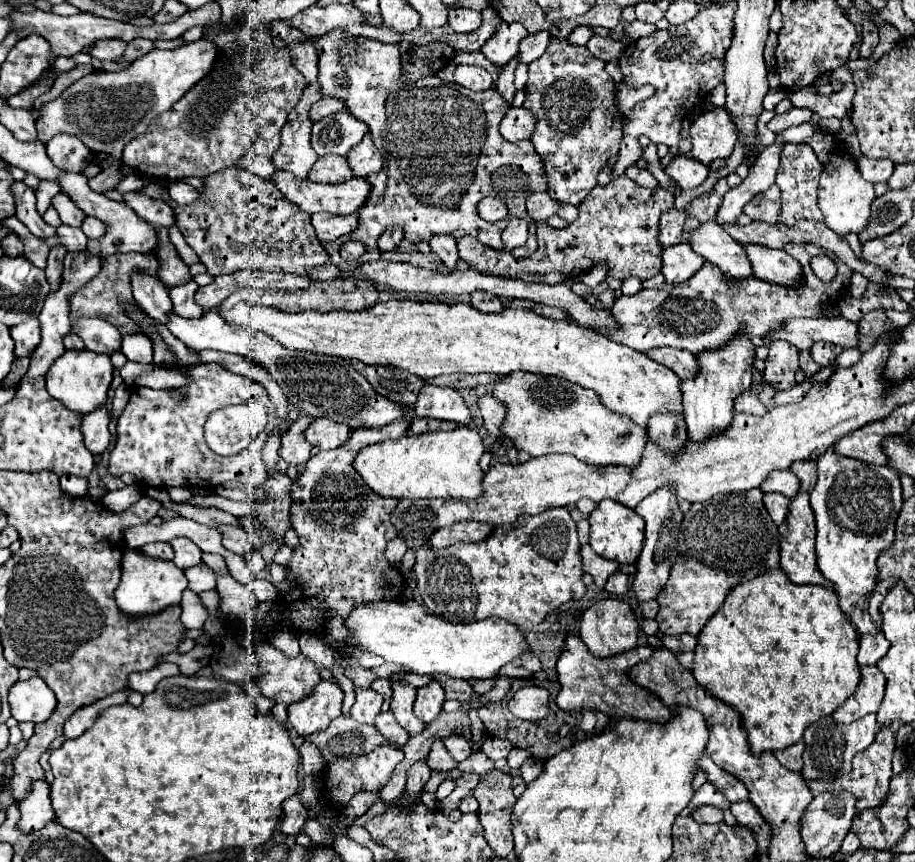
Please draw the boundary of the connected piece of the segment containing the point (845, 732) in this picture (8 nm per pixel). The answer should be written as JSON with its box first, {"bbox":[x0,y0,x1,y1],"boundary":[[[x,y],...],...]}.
{"bbox":[801,713,881,783],"boundary":[[[875,713],[859,719],[859,721],[853,721],[849,725],[841,725],[841,723],[835,723],[831,717],[823,717],[821,721],[813,723],[807,727],[805,735],[803,735],[803,741],[805,741],[805,753],[803,753],[803,769],[801,769],[801,777],[809,783],[809,781],[815,781],[815,779],[821,779],[821,781],[833,781],[835,777],[843,777],[851,771],[851,759],[855,753],[867,749],[873,739],[875,739],[875,733],[881,729],[881,725],[877,723],[875,719]]]}

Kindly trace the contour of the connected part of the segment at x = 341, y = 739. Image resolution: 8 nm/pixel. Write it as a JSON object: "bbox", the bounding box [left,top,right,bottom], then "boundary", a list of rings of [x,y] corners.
{"bbox":[305,717,389,769],"boundary":[[[337,717],[323,733],[311,733],[305,743],[315,745],[323,757],[323,769],[339,757],[359,757],[369,753],[377,745],[389,745],[389,741],[373,727],[359,725],[349,717]]]}

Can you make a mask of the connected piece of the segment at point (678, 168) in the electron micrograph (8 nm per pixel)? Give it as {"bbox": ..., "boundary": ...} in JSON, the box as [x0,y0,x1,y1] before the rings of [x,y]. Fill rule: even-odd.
{"bbox":[665,157,709,189],"boundary":[[[675,157],[671,165],[665,169],[665,173],[675,183],[679,183],[681,189],[695,189],[697,185],[701,185],[707,179],[709,169],[701,161],[695,161],[689,157]]]}

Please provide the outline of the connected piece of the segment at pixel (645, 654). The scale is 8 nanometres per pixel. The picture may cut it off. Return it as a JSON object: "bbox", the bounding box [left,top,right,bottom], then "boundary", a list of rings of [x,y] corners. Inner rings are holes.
{"bbox":[557,631,671,721],"boundary":[[[569,631],[565,645],[557,657],[557,673],[561,691],[557,695],[557,705],[563,711],[581,711],[581,709],[597,709],[607,715],[621,715],[621,717],[633,717],[633,719],[647,719],[647,721],[667,721],[671,717],[671,711],[655,693],[649,689],[643,689],[641,685],[635,685],[629,679],[629,669],[637,665],[643,659],[649,659],[651,647],[637,645],[635,649],[629,649],[625,653],[619,653],[615,657],[595,657],[583,639],[579,639],[577,633]]]}

